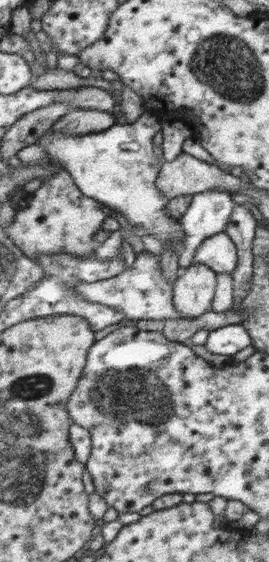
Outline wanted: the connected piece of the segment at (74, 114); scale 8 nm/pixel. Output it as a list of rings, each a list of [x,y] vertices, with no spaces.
[[[72,110],[64,114],[49,130],[64,135],[86,135],[98,133],[115,124],[115,119],[108,112],[96,110]]]

